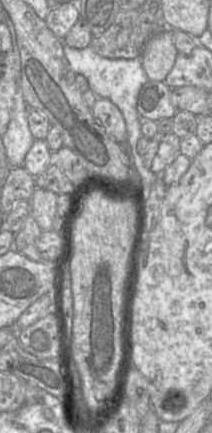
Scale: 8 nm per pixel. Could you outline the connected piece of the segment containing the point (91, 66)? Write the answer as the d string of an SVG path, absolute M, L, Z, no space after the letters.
M63 42L64 55L75 74L83 75L97 97L112 101L122 113L127 127L128 147L133 156L133 169L141 182L145 193L157 179L157 174L147 169L144 165L144 156L137 151L137 143L142 136L141 118L137 111L137 102L141 88L148 82L148 77L143 69L140 58L134 59L108 59L98 55L90 46L83 49L73 48Z

